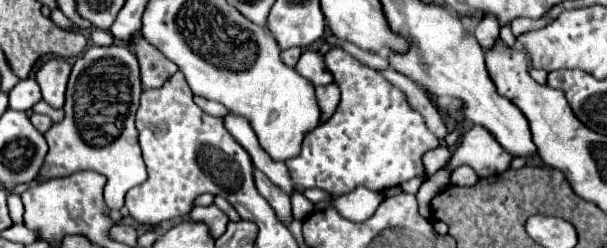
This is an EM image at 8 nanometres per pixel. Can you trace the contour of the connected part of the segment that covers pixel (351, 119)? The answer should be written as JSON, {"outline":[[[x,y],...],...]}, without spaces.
{"outline":[[[341,48],[329,50],[325,64],[341,88],[341,102],[327,122],[305,136],[299,156],[285,162],[295,186],[299,190],[323,188],[343,196],[357,186],[381,192],[411,178],[427,180],[423,154],[437,148],[439,140],[427,128],[425,118],[409,106],[407,96],[397,86],[391,86],[381,72]]]}

